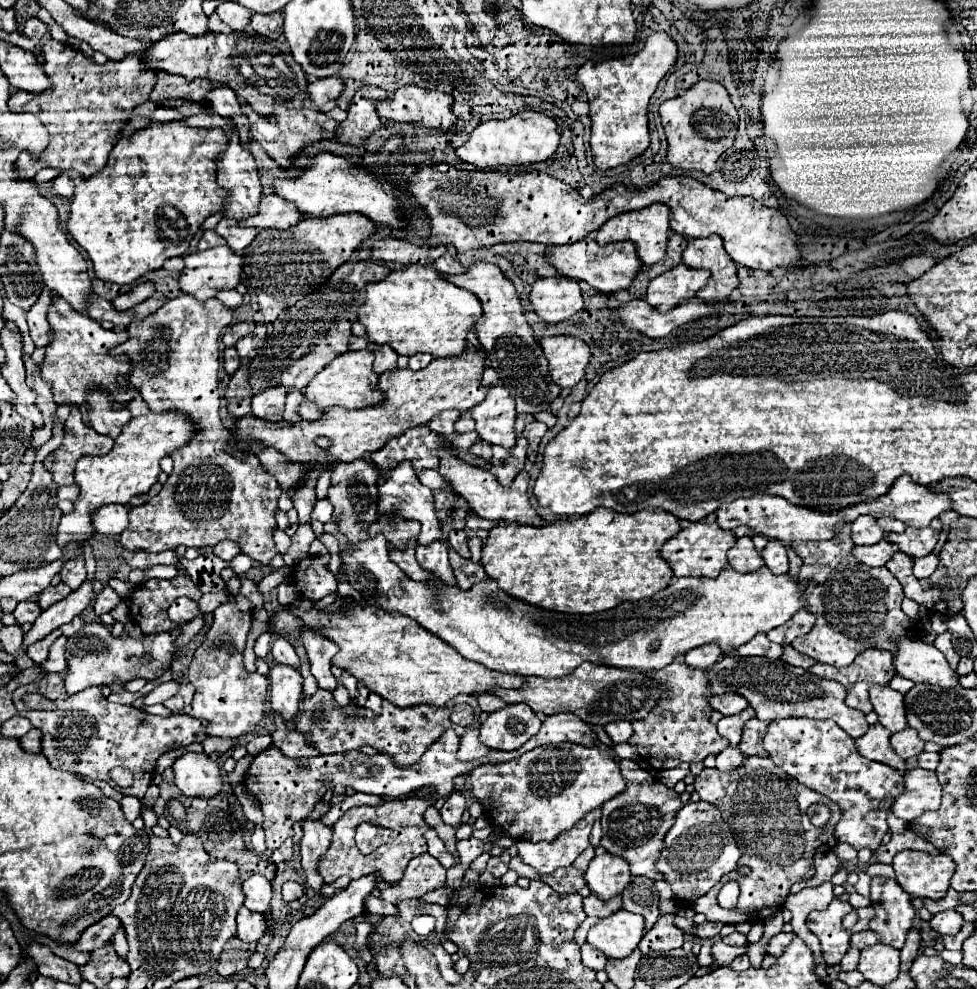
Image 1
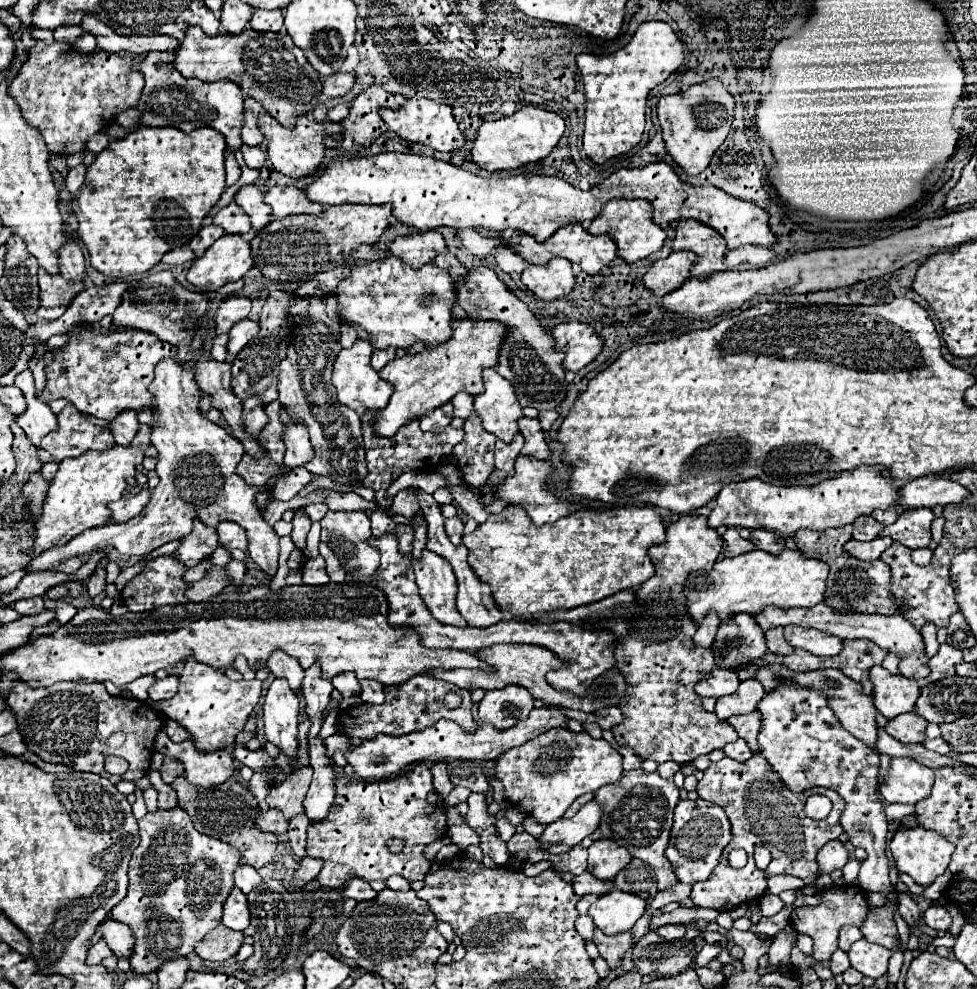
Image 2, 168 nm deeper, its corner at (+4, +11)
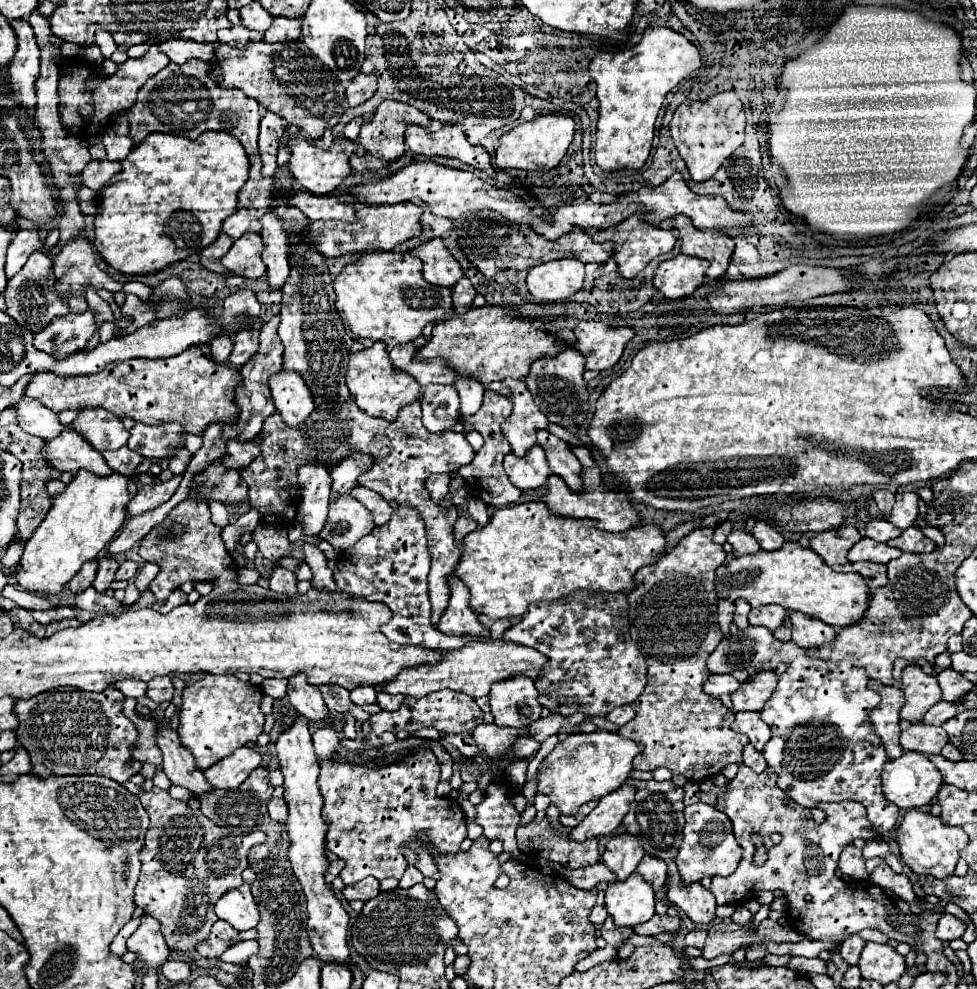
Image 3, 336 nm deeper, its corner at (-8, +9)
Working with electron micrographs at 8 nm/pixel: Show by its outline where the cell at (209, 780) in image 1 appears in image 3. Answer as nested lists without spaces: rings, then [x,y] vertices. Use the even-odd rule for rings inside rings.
[[[243,746],[229,754],[227,758],[219,760],[211,768],[205,770],[205,778],[215,786],[215,788],[225,788],[225,790],[235,790],[243,784],[243,780],[261,764],[261,754],[255,750]]]

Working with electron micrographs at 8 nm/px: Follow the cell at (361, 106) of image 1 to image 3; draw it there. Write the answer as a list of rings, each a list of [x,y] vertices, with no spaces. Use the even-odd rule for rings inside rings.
[[[385,100],[377,112],[373,114],[373,120],[367,122],[363,128],[361,128],[361,136],[359,136],[359,144],[367,150],[369,158],[373,160],[375,166],[371,166],[371,170],[377,170],[381,168],[383,164],[389,164],[389,162],[395,162],[397,158],[403,156],[403,144],[405,144],[405,128],[411,126],[411,124],[417,124],[417,126],[423,126],[423,128],[429,128],[431,126],[431,118],[423,112],[419,112],[417,108],[409,106],[409,104],[403,104],[403,102],[395,102],[395,100]]]

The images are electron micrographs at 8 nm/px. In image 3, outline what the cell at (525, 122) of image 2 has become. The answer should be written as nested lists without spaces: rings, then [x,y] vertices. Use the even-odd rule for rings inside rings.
[[[561,114],[537,116],[535,120],[523,122],[501,136],[499,148],[495,152],[495,164],[499,170],[519,168],[519,170],[549,172],[565,156],[571,140],[573,140],[573,132],[575,132],[575,122],[569,116],[561,116]]]

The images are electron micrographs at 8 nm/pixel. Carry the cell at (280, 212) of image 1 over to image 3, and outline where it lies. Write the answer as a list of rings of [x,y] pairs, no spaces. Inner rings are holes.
[[[299,192],[289,198],[291,206],[297,206],[309,220],[343,220],[355,222],[355,208],[339,202],[335,196],[313,196],[311,192]]]

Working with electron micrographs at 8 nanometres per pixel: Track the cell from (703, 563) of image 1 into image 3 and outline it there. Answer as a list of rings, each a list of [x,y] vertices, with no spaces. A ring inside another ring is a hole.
[[[697,528],[655,564],[645,566],[635,574],[637,586],[627,594],[631,626],[629,632],[647,660],[649,674],[643,694],[631,704],[635,710],[635,718],[621,726],[619,734],[645,746],[643,752],[633,760],[633,766],[637,770],[655,770],[663,766],[669,768],[673,774],[685,776],[689,782],[703,782],[717,776],[727,764],[743,764],[741,754],[749,738],[731,730],[731,722],[735,716],[733,710],[725,708],[719,698],[711,698],[703,692],[703,682],[705,678],[709,678],[705,660],[723,638],[717,624],[715,570],[725,564],[725,558],[727,554],[723,552],[723,546],[713,542],[713,528]]]

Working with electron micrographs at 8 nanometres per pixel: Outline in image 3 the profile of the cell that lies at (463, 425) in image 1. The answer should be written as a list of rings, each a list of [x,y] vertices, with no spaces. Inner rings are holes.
[[[463,376],[455,382],[455,390],[461,398],[461,414],[465,414],[465,416],[475,414],[479,410],[479,404],[483,402],[483,392],[485,392],[483,384],[475,382],[473,378]]]

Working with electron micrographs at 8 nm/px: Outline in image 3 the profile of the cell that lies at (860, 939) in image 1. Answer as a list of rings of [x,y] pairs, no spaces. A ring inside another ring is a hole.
[[[853,934],[853,936],[849,936],[849,938],[841,944],[839,954],[841,954],[841,958],[843,958],[849,966],[855,966],[857,960],[859,960],[859,954],[861,954],[861,950],[863,950],[863,946],[865,946],[865,940],[863,940],[859,934]]]

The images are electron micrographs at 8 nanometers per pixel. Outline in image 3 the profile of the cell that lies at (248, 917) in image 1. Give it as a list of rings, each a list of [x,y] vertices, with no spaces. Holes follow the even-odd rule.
[[[241,884],[239,888],[223,894],[215,904],[215,914],[239,932],[255,928],[259,922],[259,910],[251,896],[249,884]]]

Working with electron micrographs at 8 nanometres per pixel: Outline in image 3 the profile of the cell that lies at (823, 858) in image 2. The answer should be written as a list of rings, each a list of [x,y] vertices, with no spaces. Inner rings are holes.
[[[853,844],[843,848],[841,858],[839,858],[839,868],[841,868],[843,874],[847,874],[855,880],[865,880],[869,876],[867,870],[865,870],[865,858],[863,858],[861,850],[855,848]]]

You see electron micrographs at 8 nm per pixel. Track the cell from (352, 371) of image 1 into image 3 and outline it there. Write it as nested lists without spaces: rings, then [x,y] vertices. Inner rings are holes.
[[[375,342],[369,348],[363,348],[361,352],[355,352],[349,356],[349,368],[347,368],[347,386],[349,392],[355,396],[357,406],[375,416],[375,418],[383,418],[387,422],[395,422],[395,416],[399,414],[399,410],[411,402],[415,402],[421,394],[421,386],[415,378],[411,378],[405,372],[399,372],[391,360],[389,354],[383,346],[383,342]]]

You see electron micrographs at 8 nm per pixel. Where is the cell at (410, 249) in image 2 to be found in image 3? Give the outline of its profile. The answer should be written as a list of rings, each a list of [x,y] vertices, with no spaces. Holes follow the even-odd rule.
[[[433,238],[419,248],[411,250],[413,256],[421,258],[423,262],[423,278],[433,286],[453,288],[461,278],[463,272],[457,264],[457,260],[449,254],[441,238]]]

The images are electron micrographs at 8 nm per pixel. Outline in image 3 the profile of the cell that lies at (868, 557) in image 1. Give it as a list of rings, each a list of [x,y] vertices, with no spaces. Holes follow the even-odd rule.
[[[861,538],[851,550],[849,550],[849,562],[859,562],[859,560],[867,560],[867,562],[877,562],[877,564],[887,564],[893,558],[899,558],[901,550],[899,548],[891,548],[887,544],[875,542],[871,538]]]

